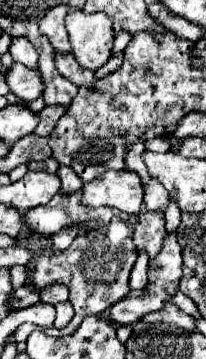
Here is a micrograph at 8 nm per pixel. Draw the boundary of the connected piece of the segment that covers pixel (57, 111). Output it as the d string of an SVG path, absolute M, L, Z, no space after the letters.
M49 105L41 111L41 123L35 129L35 135L51 135L51 131L55 129L57 121L61 115L67 113L67 107L63 105Z

